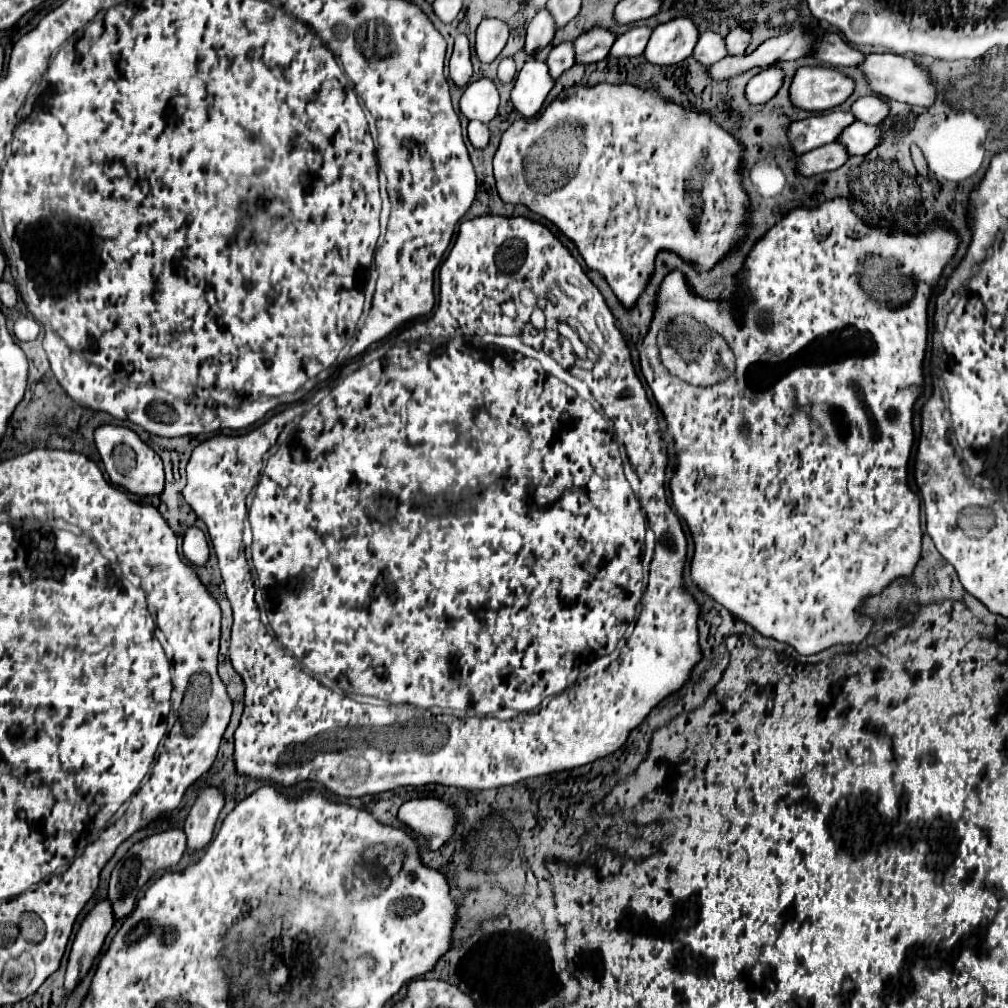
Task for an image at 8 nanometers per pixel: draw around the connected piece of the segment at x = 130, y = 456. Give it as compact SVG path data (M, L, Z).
M99 426L95 430L95 446L101 454L101 460L105 464L105 470L109 474L109 480L129 492L135 492L137 496L157 496L161 494L165 486L165 472L163 462L157 456L155 450L151 450L131 428L127 426Z

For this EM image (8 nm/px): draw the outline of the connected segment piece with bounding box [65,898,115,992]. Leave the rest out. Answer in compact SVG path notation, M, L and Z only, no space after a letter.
M109 898L99 900L93 910L83 918L79 932L73 940L71 954L69 954L69 964L67 964L67 974L65 974L65 990L73 990L77 982L89 972L93 960L99 956L105 936L113 928L115 916L111 910Z

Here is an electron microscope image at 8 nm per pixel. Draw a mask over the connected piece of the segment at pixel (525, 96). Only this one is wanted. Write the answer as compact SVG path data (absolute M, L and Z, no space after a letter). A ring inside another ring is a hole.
M527 60L525 66L521 68L521 72L517 74L515 88L511 92L513 106L525 118L535 116L541 110L541 106L543 106L547 94L551 92L553 84L555 82L549 76L549 68L547 68L545 62Z

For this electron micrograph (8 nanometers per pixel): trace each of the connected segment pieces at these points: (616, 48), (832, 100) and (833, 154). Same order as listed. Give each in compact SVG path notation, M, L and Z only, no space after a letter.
M647 26L629 28L625 34L621 34L615 40L609 56L615 56L615 58L619 58L619 56L641 56L649 38L651 38L651 32L653 30Z
M803 66L791 84L791 100L801 110L823 112L843 104L855 90L855 80L837 68Z
M831 142L815 148L799 158L799 172L803 176L813 176L821 172L831 172L841 168L849 160L849 154L841 142Z

